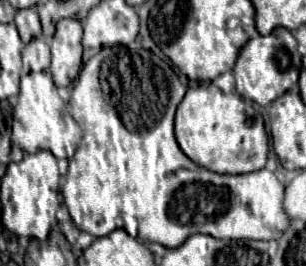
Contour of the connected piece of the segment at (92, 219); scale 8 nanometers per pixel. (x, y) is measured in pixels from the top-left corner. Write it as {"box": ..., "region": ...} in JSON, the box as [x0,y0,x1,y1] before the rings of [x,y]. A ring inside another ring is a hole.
{"box":[61,48,289,247],"region":[[[106,48],[89,63],[85,63],[71,91],[69,113],[81,125],[83,141],[79,143],[75,157],[69,161],[69,171],[61,193],[73,223],[93,237],[103,237],[120,228],[141,241],[155,241],[165,247],[179,247],[187,237],[195,233],[207,233],[217,239],[279,239],[289,227],[289,219],[283,211],[283,183],[279,183],[275,173],[259,169],[241,175],[219,175],[199,165],[195,165],[193,169],[177,169],[167,173],[167,161],[163,161],[163,153],[159,153],[159,125],[135,125],[135,129],[129,131],[127,127],[123,127],[119,117],[115,117],[116,110],[103,101],[99,74],[101,64],[109,55],[111,48]],[[177,173],[187,173],[189,177],[183,175],[181,179],[175,179]],[[163,193],[171,197],[163,199]]]}

